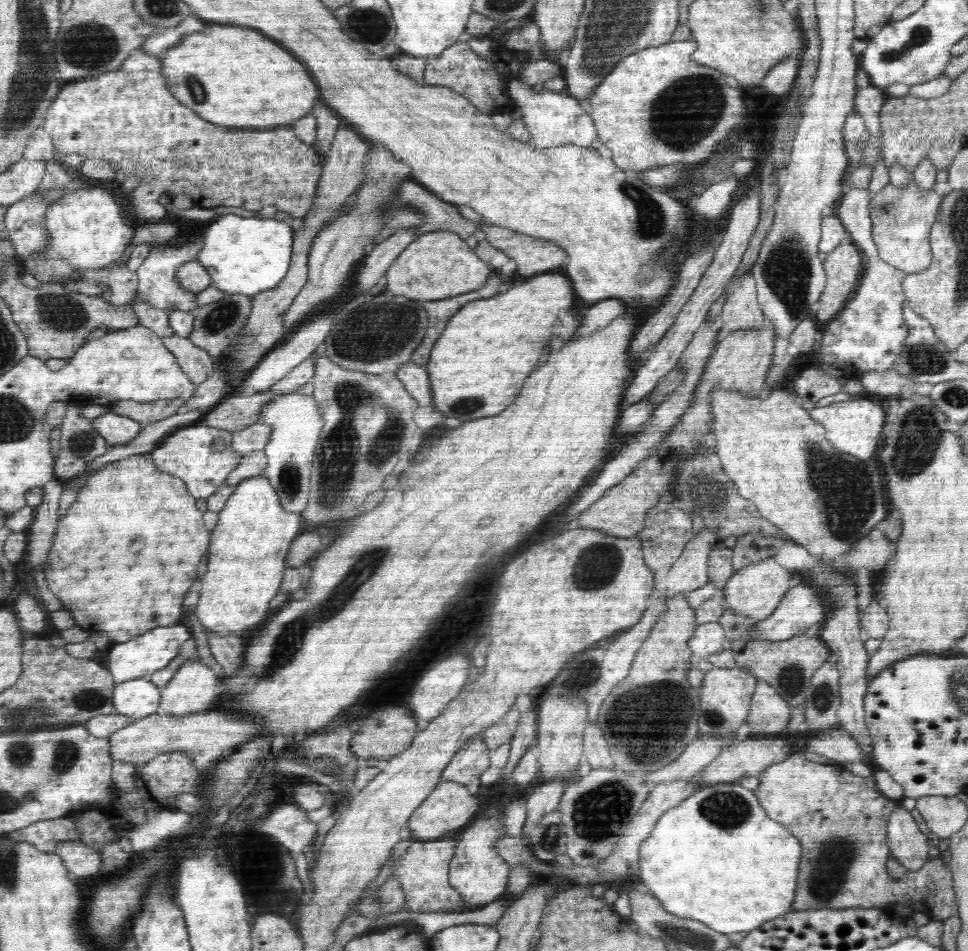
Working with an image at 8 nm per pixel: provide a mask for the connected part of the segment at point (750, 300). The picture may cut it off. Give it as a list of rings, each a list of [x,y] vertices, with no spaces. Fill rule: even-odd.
[[[751,274],[732,278],[725,291],[728,294],[720,314],[721,335],[764,326],[766,318],[759,309],[756,283]]]

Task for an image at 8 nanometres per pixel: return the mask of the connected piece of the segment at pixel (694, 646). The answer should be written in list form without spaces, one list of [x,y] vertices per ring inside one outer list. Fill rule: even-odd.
[[[718,621],[706,622],[696,625],[687,645],[693,657],[706,658],[710,654],[722,651],[722,642],[726,639],[727,632]]]

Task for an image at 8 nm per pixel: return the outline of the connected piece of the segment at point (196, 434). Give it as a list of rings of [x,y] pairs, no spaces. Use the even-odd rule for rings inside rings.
[[[199,422],[174,431],[149,455],[158,470],[181,478],[194,498],[206,498],[223,486],[228,474],[240,464],[241,454],[234,452],[231,447],[233,434],[232,430]]]

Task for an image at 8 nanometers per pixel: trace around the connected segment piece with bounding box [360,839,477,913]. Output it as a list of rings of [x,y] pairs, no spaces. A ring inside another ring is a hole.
[[[432,839],[431,841],[414,841],[405,851],[406,854],[402,858],[398,858],[398,862],[388,862],[384,866],[384,870],[368,884],[366,891],[360,896],[360,900],[368,895],[371,895],[382,883],[385,883],[386,878],[390,874],[396,873],[402,885],[402,891],[406,895],[406,904],[400,908],[412,912],[427,913],[427,912],[446,912],[458,913],[477,910],[476,906],[467,906],[467,904],[459,896],[458,892],[450,886],[449,864],[455,853],[457,840],[442,840]]]

